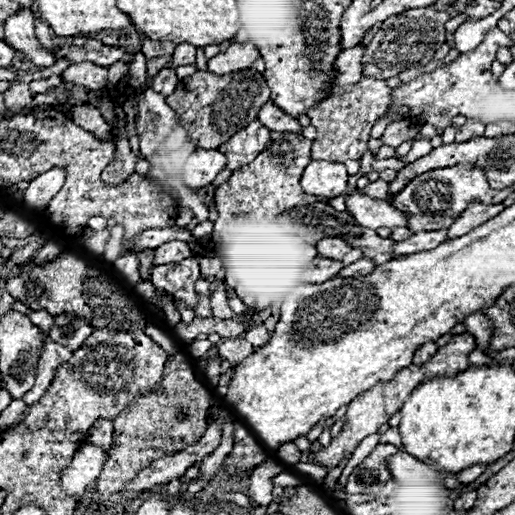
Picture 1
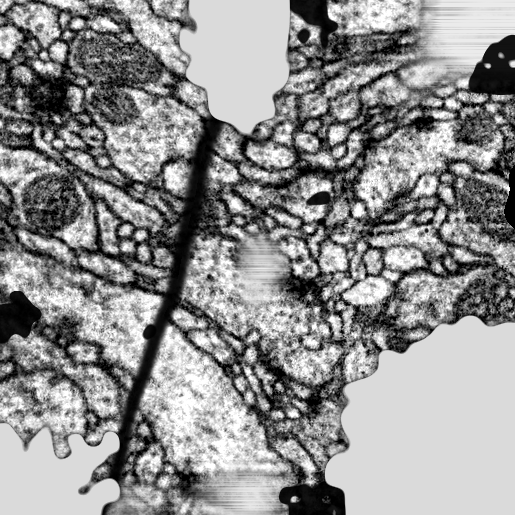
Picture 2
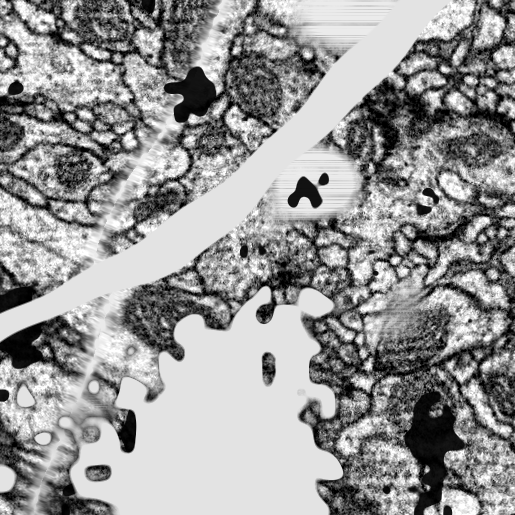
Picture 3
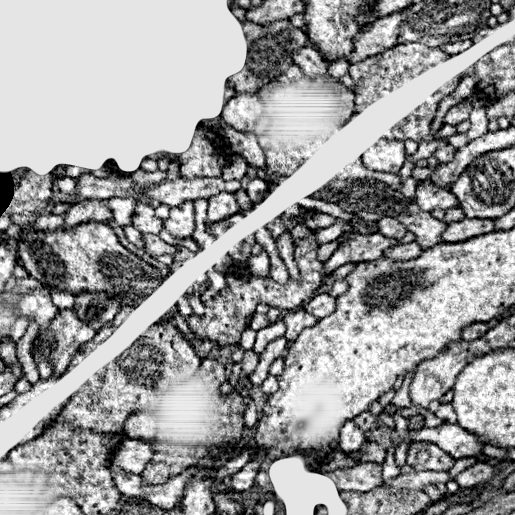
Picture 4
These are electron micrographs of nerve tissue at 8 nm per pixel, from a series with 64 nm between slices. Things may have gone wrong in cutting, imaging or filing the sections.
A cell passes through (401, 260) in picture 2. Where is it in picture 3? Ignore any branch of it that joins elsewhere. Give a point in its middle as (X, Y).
(490, 293)

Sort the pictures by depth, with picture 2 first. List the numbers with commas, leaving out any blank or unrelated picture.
2, 4, 1, 3

